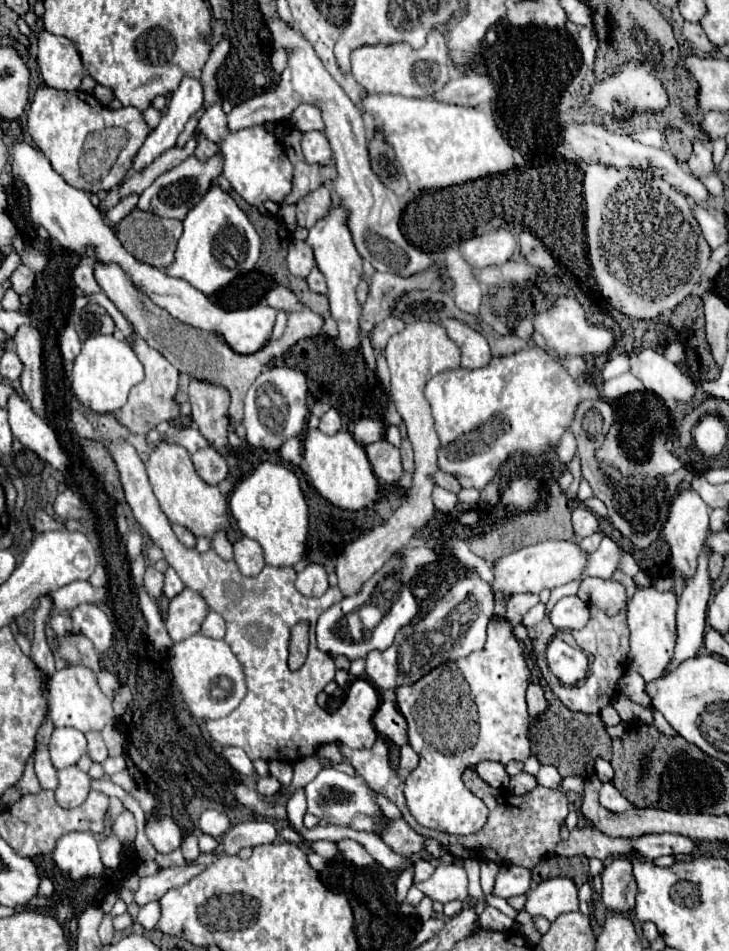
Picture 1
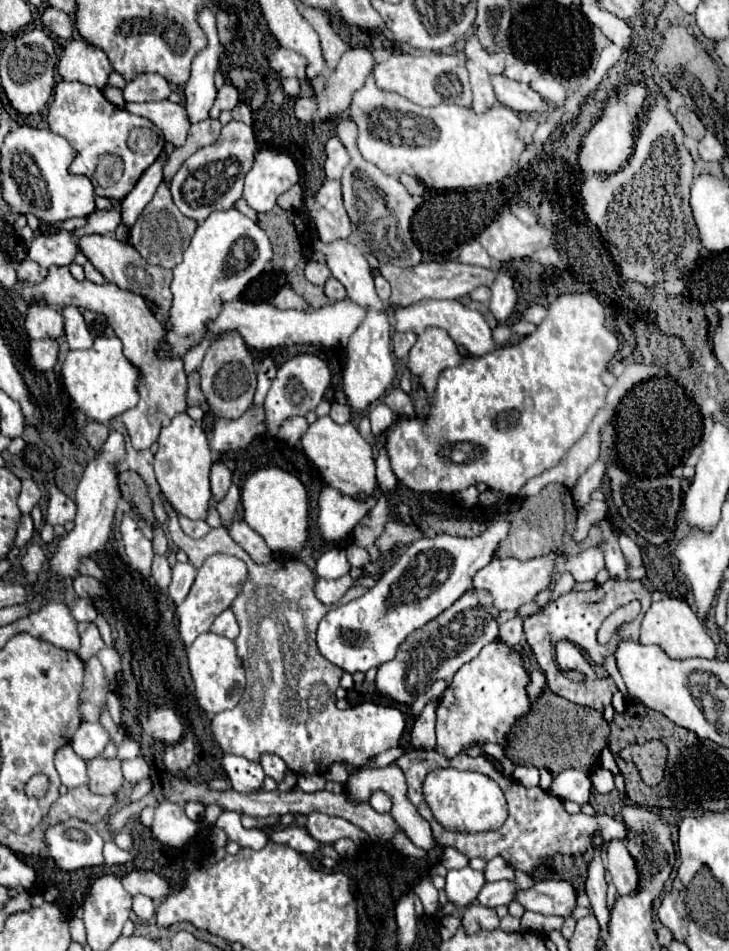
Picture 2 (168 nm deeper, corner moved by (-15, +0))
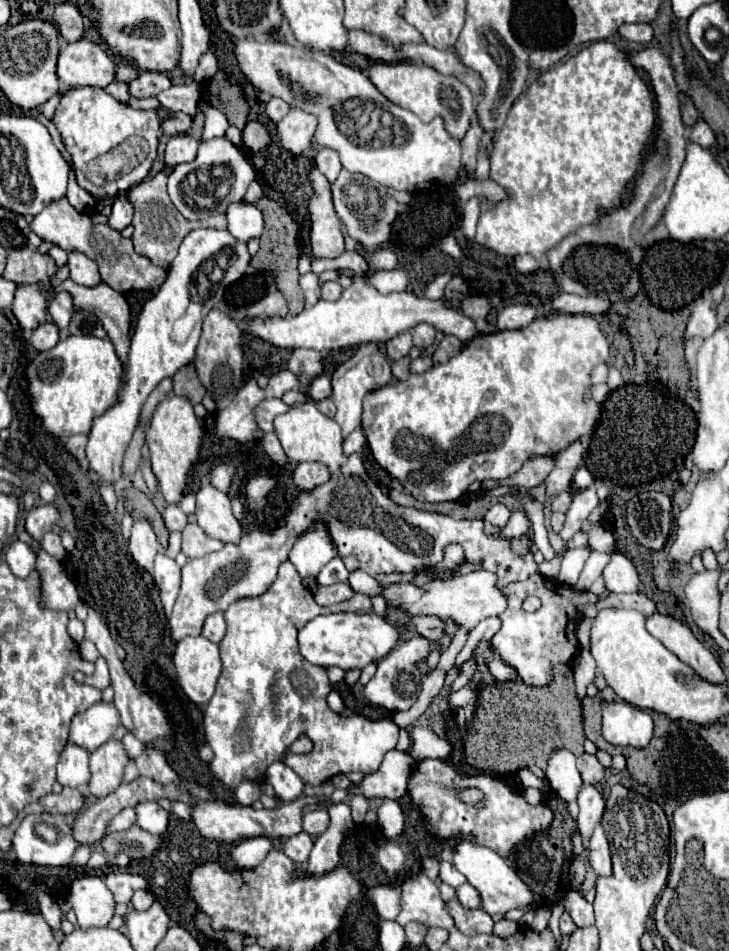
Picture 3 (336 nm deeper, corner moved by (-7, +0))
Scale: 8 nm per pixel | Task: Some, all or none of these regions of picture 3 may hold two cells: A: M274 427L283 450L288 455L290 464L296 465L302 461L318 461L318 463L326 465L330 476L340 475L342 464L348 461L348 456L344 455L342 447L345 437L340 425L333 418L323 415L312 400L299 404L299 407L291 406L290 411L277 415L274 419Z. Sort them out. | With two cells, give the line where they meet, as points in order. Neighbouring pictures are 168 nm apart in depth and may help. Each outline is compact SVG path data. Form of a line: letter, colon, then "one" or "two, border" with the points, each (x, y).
A: one

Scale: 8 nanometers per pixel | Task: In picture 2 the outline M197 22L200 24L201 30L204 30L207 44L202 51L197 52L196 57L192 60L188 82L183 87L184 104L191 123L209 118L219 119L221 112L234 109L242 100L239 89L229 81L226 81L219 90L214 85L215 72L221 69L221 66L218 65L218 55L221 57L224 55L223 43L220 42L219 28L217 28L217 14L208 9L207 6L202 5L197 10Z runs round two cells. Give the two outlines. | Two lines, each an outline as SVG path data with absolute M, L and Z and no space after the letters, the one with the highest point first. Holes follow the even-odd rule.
M202 5L197 10L197 22L200 24L201 30L204 30L207 44L205 44L202 51L197 52L196 57L192 60L188 82L183 87L184 104L191 123L209 119L209 111L214 104L217 94L217 89L214 85L214 75L216 70L221 69L221 66L218 65L218 55L221 55L221 57L224 55L223 43L220 42L219 28L217 28L217 14L208 9L207 6Z
M229 81L217 90L216 99L209 111L209 118L219 119L221 112L232 110L242 100L239 89L232 85Z

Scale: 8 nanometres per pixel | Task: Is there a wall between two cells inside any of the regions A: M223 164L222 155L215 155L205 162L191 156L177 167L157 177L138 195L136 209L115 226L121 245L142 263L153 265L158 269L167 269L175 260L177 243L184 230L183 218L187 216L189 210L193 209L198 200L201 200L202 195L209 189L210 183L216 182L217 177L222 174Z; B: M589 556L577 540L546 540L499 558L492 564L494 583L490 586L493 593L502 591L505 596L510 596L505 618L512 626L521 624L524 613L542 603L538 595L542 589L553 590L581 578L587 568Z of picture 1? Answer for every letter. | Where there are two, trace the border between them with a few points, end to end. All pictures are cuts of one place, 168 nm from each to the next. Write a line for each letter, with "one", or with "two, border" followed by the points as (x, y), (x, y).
A: two, border (136, 209), (148, 210), (163, 218), (181, 220)
B: two, border (537, 594), (535, 592), (527, 592), (510, 596)

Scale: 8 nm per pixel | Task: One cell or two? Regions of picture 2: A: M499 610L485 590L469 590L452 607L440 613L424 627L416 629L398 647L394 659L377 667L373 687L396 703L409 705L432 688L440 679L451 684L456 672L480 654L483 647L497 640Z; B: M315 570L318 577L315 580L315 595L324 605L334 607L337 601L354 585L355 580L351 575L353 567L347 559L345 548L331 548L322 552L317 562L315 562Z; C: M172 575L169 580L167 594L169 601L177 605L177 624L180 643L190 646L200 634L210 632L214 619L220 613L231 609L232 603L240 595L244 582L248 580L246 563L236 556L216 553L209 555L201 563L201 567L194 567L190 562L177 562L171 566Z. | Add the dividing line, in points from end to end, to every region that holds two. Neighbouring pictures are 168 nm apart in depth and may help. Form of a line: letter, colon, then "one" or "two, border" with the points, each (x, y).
A: one
B: two, border (350, 574), (343, 574), (332, 579), (318, 578)
C: two, border (196, 567), (191, 587), (182, 602), (177, 606)

